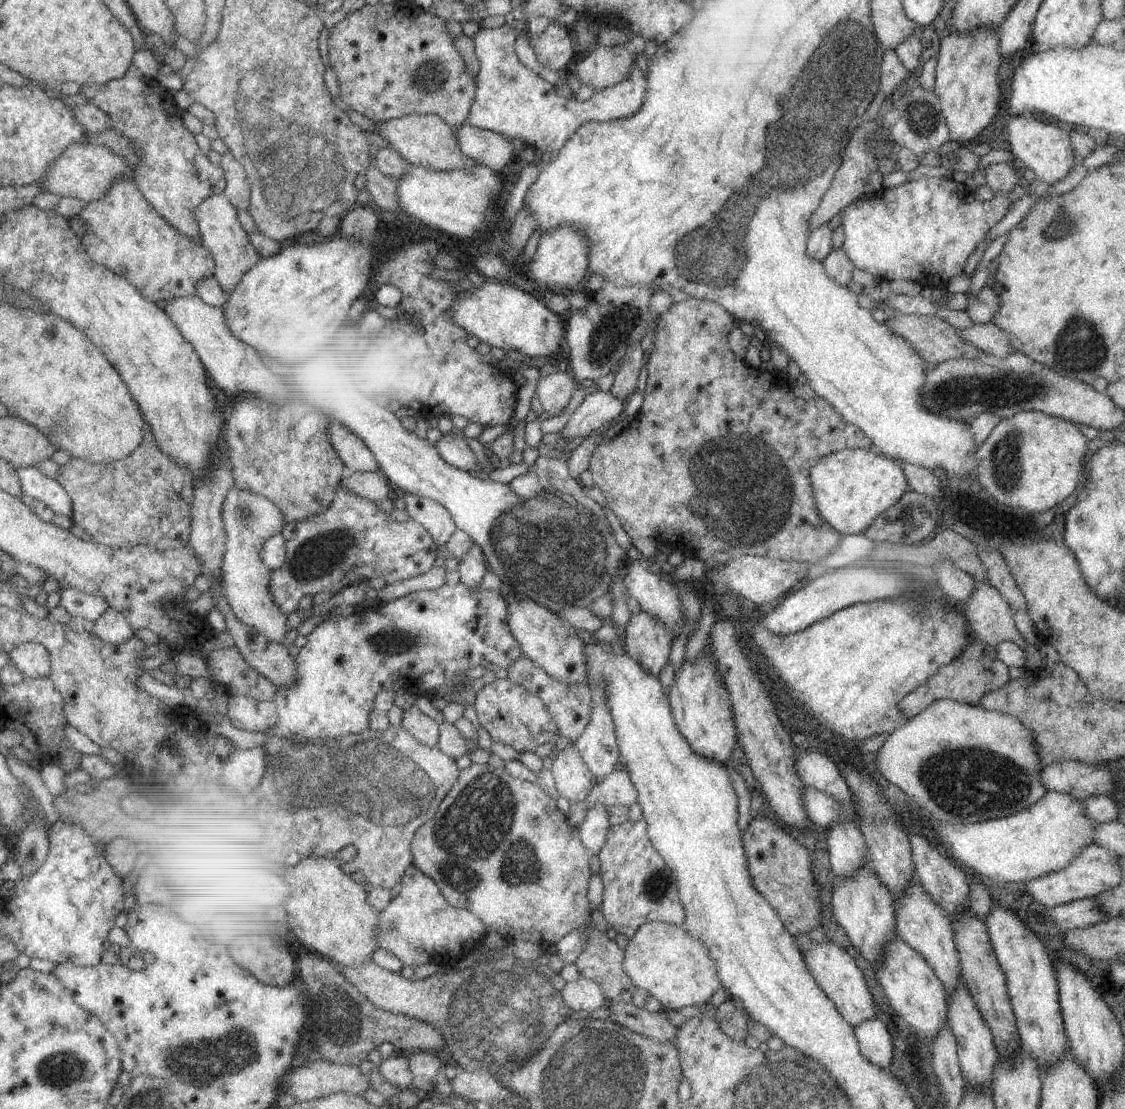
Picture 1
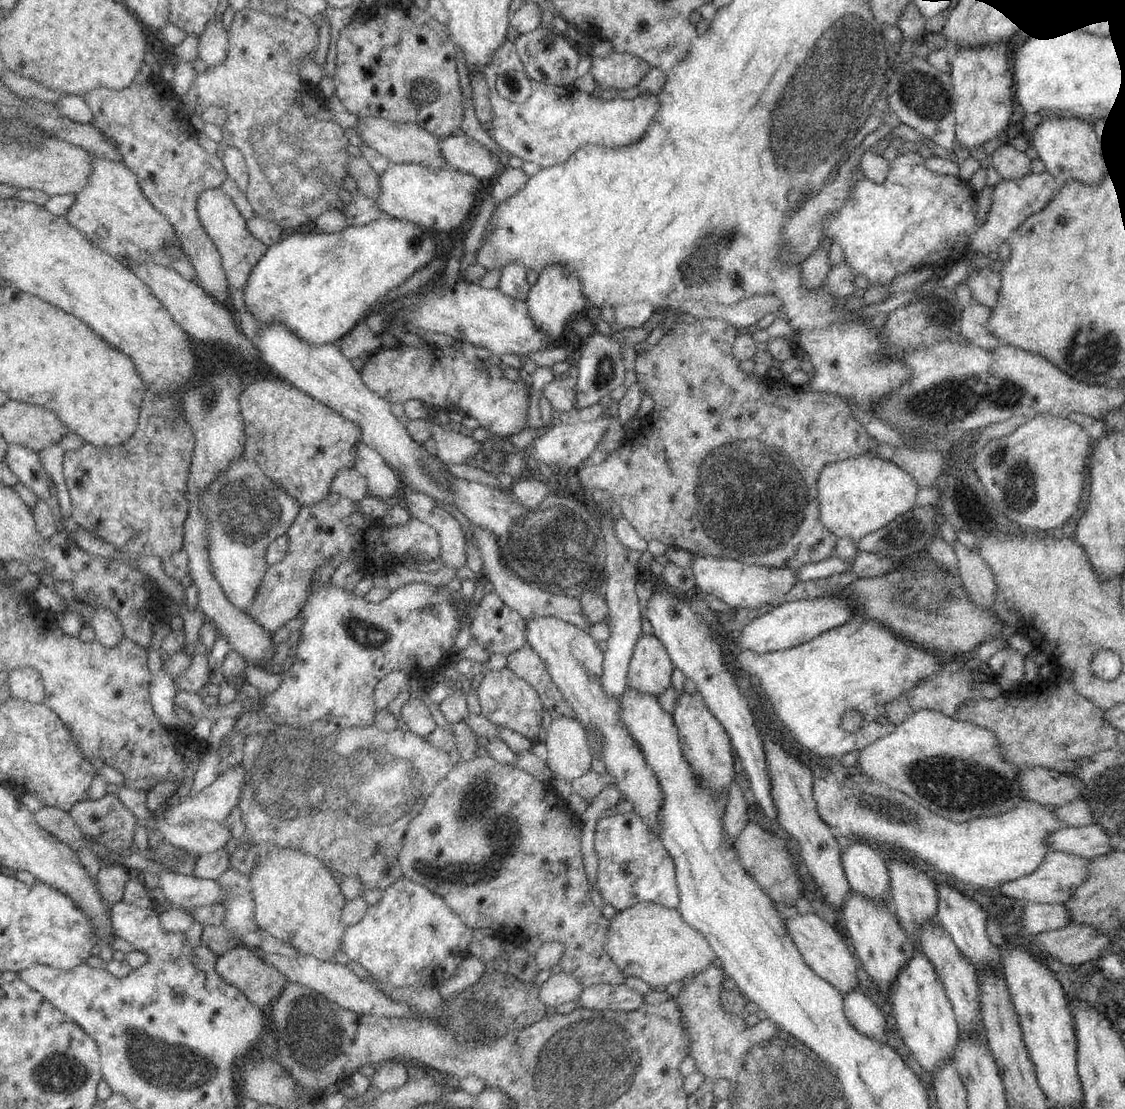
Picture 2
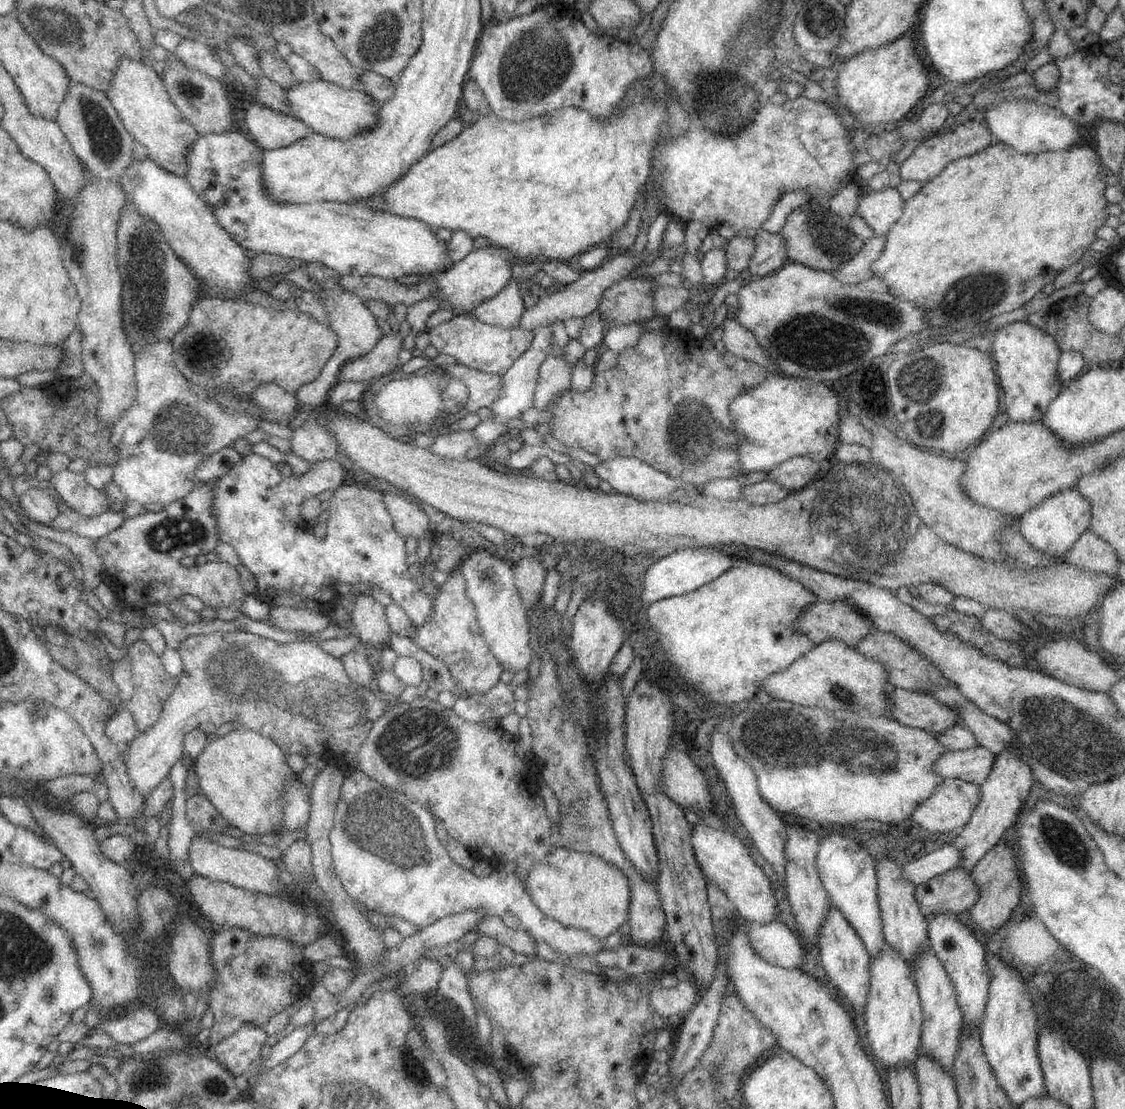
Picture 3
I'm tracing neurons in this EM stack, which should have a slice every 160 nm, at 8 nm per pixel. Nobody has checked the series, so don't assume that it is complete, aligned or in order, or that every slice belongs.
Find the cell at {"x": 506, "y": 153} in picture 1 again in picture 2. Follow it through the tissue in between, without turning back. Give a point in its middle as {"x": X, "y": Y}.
{"x": 461, "y": 152}

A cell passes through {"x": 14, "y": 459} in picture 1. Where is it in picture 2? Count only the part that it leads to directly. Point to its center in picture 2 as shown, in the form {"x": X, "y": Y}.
{"x": 21, "y": 424}

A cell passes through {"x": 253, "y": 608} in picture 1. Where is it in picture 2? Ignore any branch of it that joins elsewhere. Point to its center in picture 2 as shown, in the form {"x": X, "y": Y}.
{"x": 245, "y": 511}

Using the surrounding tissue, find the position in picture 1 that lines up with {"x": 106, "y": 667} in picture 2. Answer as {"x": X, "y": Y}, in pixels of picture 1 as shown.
{"x": 108, "y": 647}

